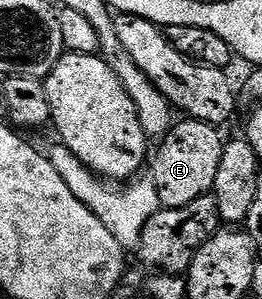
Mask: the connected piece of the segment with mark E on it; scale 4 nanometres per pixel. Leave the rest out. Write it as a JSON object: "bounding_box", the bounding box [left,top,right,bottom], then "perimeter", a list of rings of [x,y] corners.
{"bounding_box":[152,117,224,208],"perimeter":[[[186,117],[175,122],[170,132],[161,136],[159,143],[162,144],[158,152],[152,155],[152,178],[163,208],[183,207],[196,201],[196,197],[204,197],[213,192],[224,146],[224,138],[218,131],[221,130],[215,124]]]}

